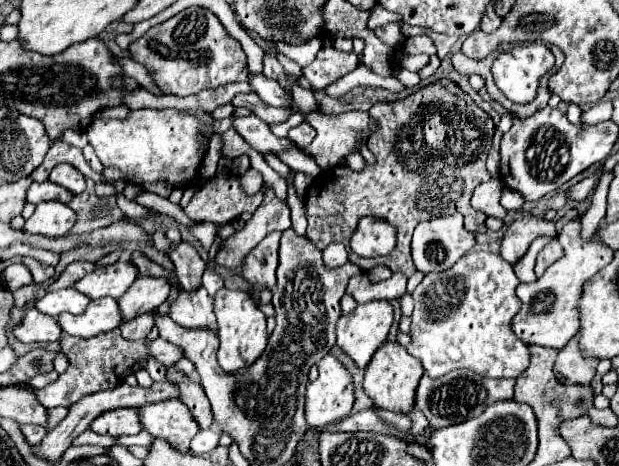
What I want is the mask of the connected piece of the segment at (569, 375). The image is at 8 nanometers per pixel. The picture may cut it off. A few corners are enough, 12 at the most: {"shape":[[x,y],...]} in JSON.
{"shape":[[572,337],[554,373],[562,383],[588,385],[600,359],[584,359]]}

